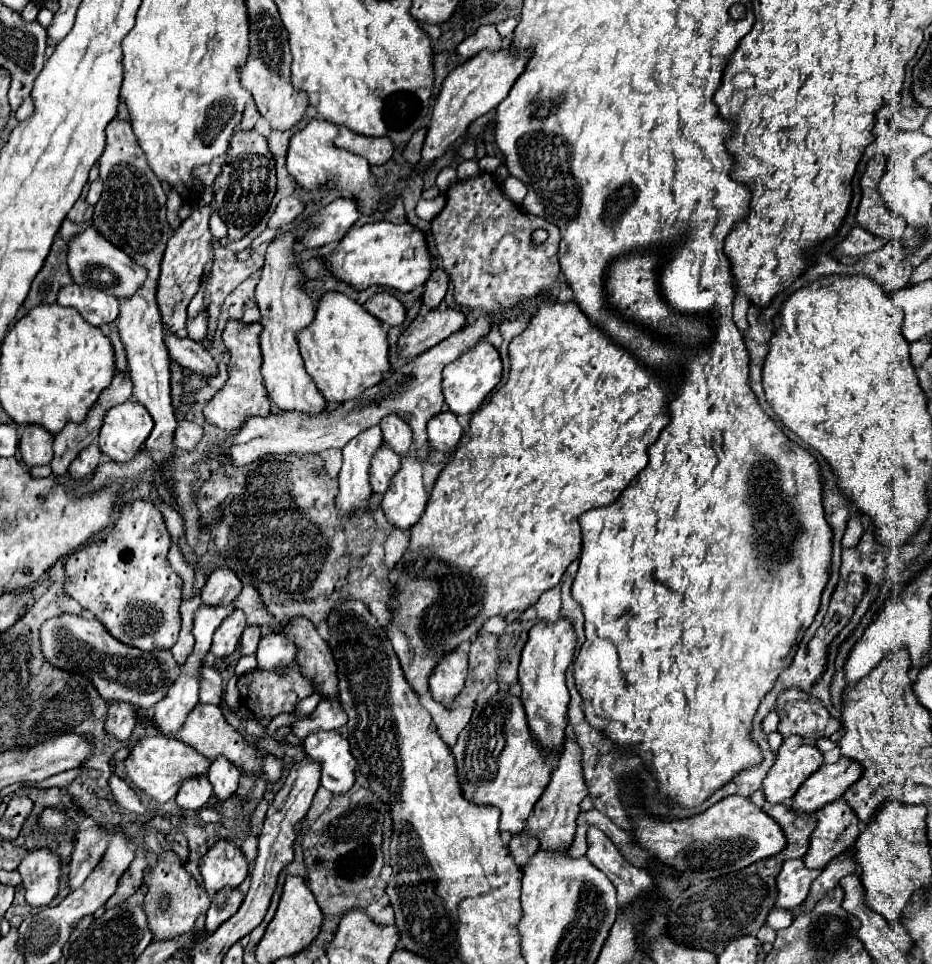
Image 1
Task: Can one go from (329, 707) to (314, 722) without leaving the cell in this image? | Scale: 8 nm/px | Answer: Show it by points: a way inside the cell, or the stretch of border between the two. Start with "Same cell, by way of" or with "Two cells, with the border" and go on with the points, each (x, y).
Same cell, by way of (324, 717)

